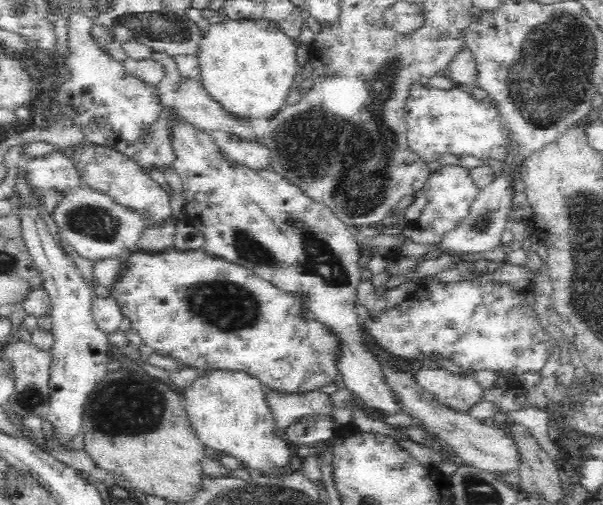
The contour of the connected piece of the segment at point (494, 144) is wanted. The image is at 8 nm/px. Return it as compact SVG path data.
M412 83L404 102L404 117L407 123L407 145L426 163L438 161L442 155L473 155L483 161L503 156L503 133L500 131L497 109L488 98L478 101L455 87L449 91L434 89Z

